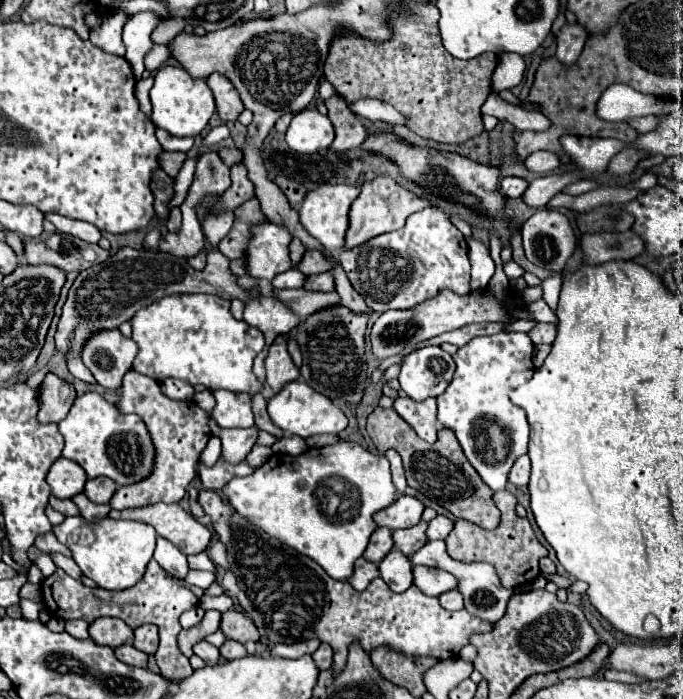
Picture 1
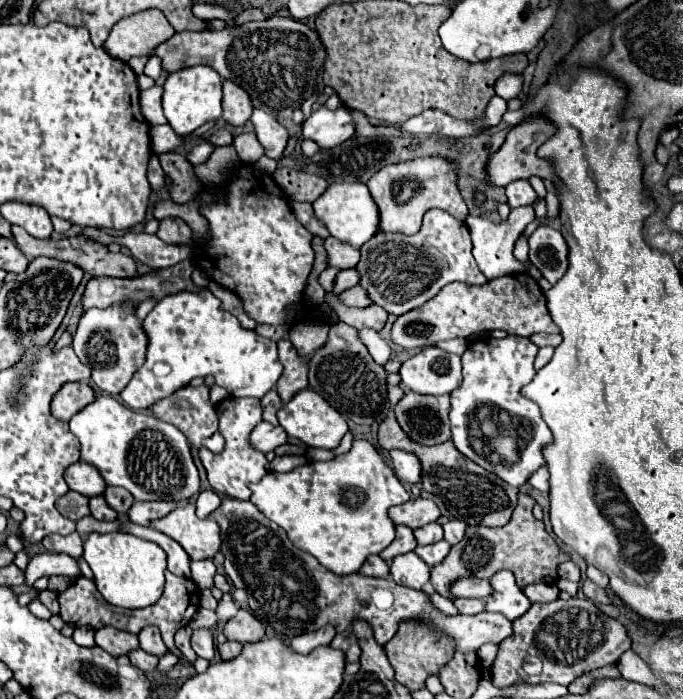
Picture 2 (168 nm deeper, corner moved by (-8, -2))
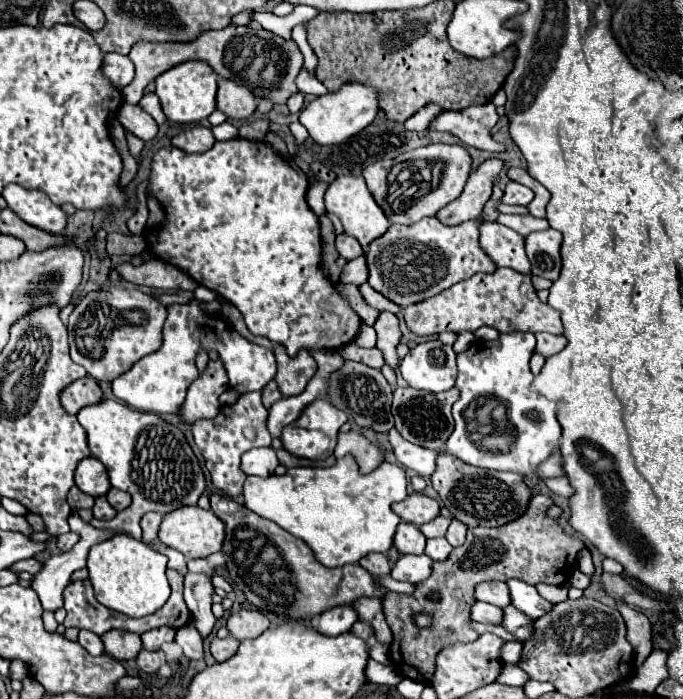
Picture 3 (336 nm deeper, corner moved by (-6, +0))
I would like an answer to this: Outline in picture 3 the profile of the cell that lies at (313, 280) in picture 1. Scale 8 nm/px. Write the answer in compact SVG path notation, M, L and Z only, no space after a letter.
M363 256L361 258L355 258L355 260L349 260L343 266L343 272L341 272L341 278L339 280L345 282L345 284L361 286L367 280L367 264L363 262Z

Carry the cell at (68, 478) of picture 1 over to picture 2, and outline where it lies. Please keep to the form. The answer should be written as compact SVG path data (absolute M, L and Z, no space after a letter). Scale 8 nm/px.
M83 460L71 464L65 470L65 482L69 484L71 490L93 498L93 496L101 496L107 488L105 480L101 480L101 474L97 472L97 468L93 468L91 464L85 464Z

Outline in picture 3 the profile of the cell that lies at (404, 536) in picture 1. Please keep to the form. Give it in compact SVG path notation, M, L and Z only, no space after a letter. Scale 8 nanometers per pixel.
M437 516L435 520L431 520L431 522L427 522L427 524L421 524L419 530L421 530L421 534L423 534L425 538L439 538L439 536L445 536L449 522L451 522L451 518L441 518L441 516Z

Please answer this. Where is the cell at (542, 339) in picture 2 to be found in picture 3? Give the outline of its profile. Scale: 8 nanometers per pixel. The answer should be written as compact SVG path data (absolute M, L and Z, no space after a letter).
M537 332L535 338L537 338L537 352L541 352L545 358L549 358L551 354L563 350L563 346L565 346L565 338L563 338L563 336Z

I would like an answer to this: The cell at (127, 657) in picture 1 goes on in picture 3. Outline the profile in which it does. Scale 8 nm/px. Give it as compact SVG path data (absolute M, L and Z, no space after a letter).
M141 650L139 656L135 658L135 662L145 674L155 674L165 664L165 654L161 650L155 650L155 652Z

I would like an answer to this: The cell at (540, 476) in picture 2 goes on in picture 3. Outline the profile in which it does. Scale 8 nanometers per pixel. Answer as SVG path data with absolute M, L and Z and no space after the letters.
M561 476L561 478L545 478L543 480L545 484L547 484L547 488L551 490L551 492L555 492L555 494L559 494L559 496L569 496L571 494L571 488L569 488L569 482L567 482L567 478L565 476Z

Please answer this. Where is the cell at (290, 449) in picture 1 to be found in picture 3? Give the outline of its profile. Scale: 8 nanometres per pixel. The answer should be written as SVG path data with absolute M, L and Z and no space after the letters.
M353 430L347 434L339 434L335 458L343 458L349 452L355 456L361 472L371 472L373 466L379 466L379 462L383 462L383 454L379 452L379 448L371 444L363 434Z

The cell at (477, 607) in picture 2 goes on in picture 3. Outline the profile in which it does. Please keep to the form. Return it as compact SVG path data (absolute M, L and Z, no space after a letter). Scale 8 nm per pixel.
M475 600L471 604L471 618L477 620L477 622L483 622L483 624L499 624L499 614L501 614L501 608L491 606L487 602Z

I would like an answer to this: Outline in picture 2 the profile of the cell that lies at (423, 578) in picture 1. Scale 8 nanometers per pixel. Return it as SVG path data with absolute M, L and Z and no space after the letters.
M461 578L451 586L451 594L455 598L487 598L493 592L489 580L481 578Z

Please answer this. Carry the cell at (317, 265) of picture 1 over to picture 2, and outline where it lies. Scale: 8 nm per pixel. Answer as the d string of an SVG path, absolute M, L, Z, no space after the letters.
M333 236L325 240L325 250L329 254L329 266L337 266L343 270L355 268L359 262L359 250L349 244L341 244L339 240L333 240Z

